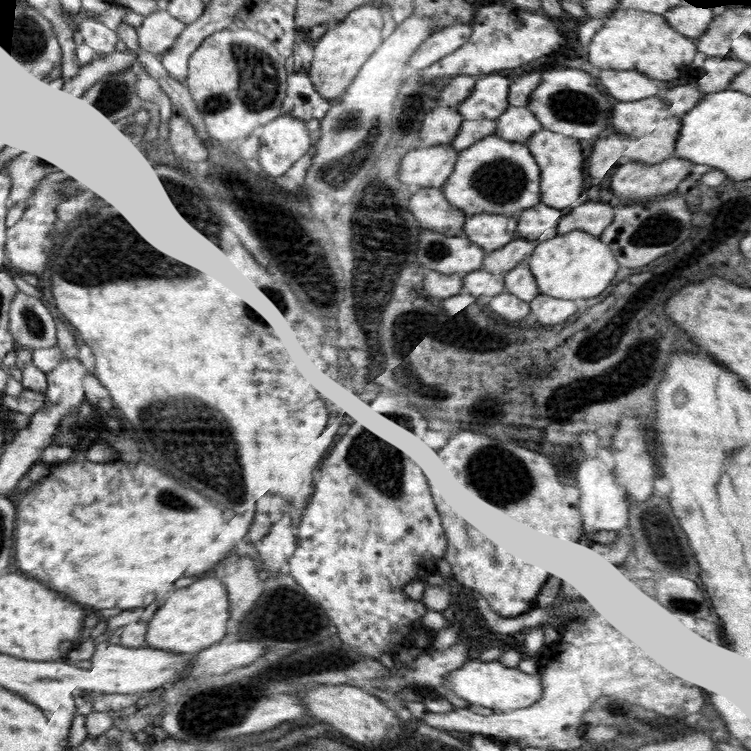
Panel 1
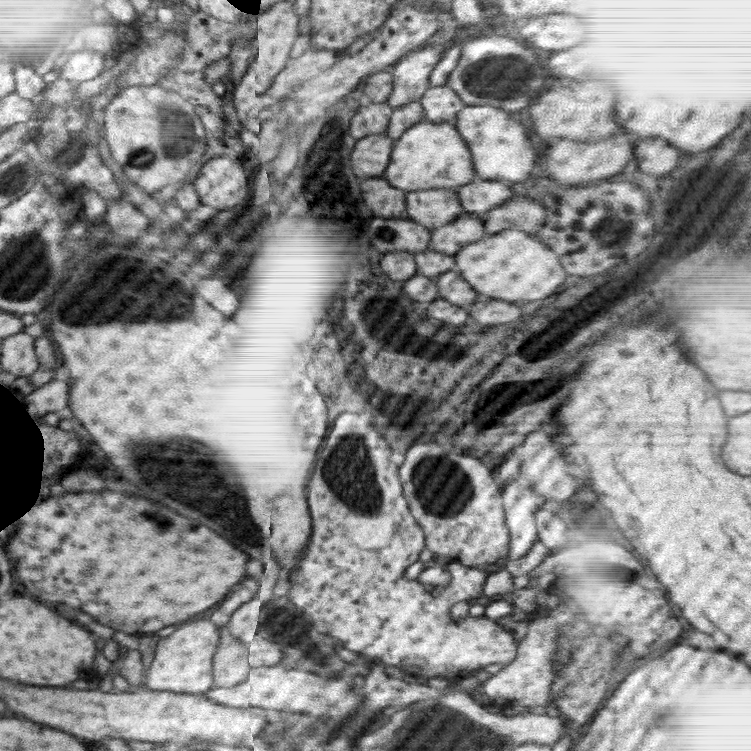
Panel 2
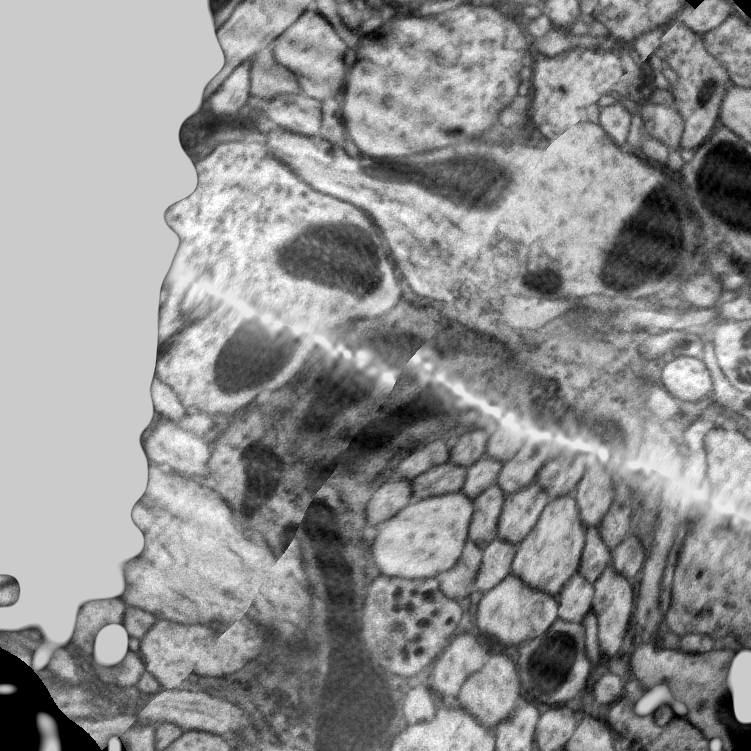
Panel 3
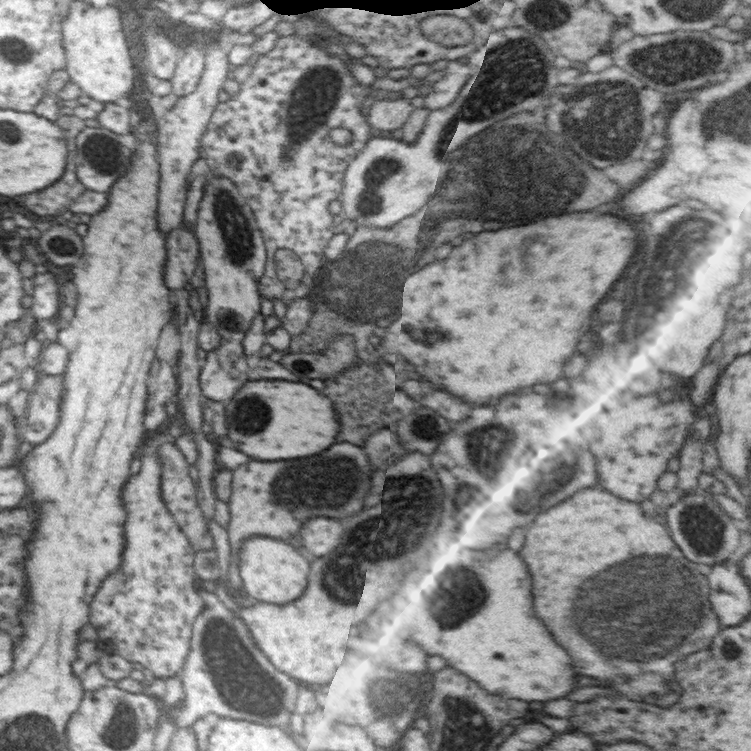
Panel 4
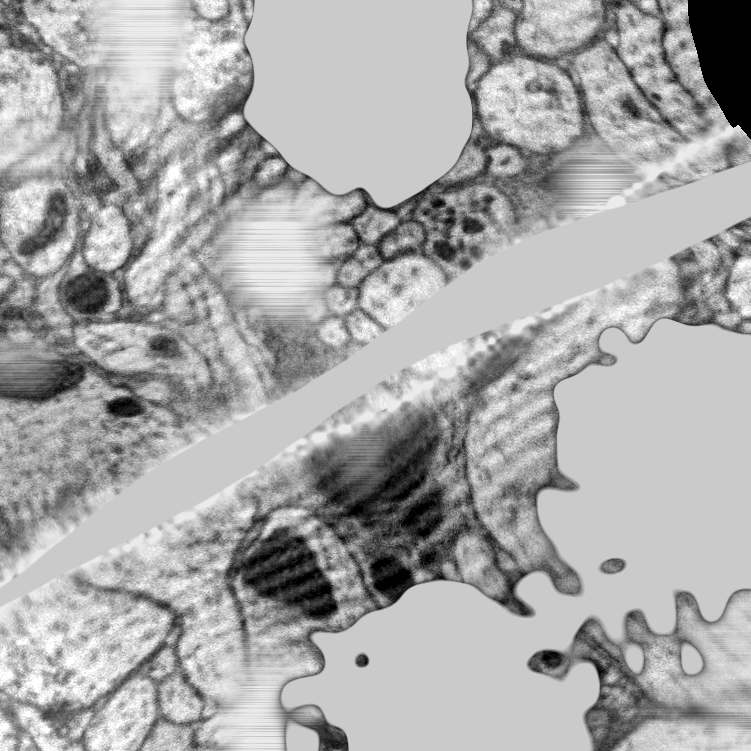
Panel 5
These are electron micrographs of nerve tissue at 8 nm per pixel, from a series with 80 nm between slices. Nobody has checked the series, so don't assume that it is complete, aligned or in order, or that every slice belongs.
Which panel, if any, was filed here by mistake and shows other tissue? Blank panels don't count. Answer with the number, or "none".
4

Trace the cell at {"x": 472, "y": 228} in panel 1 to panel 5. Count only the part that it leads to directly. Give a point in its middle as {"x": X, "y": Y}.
{"x": 335, "y": 243}

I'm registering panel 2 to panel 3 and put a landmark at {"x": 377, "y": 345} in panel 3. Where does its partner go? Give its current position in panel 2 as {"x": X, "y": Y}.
{"x": 374, "y": 398}

